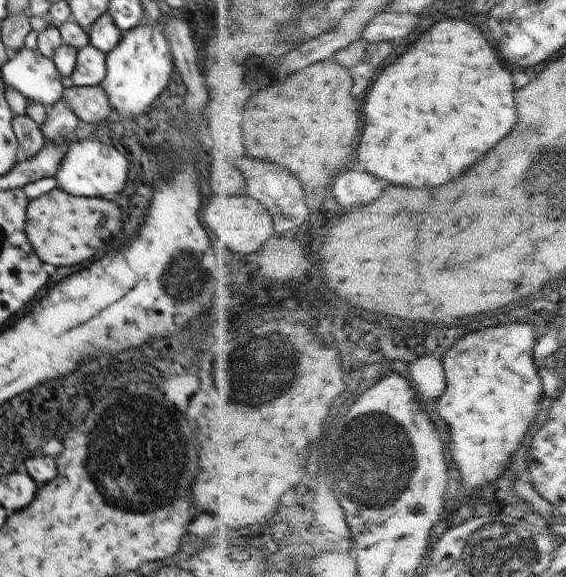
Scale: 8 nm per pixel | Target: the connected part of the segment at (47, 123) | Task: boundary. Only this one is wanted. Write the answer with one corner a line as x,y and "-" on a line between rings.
63,98
55,102
48,109
48,112
46,120
41,124
45,144
51,140
59,140
59,138
74,132
81,123

